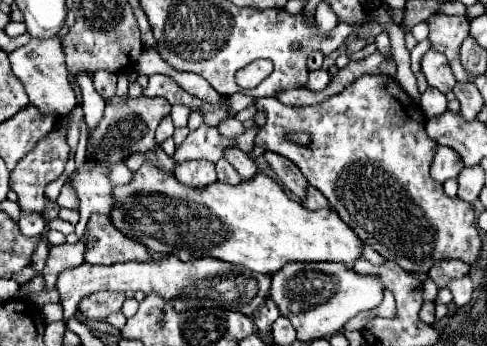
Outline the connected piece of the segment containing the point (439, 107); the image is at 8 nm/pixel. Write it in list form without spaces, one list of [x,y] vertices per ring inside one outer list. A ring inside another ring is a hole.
[[[428,87],[424,93],[422,93],[422,99],[420,99],[420,105],[422,105],[422,111],[426,117],[436,117],[440,113],[444,113],[448,109],[448,99],[446,95],[442,95],[440,91]]]

